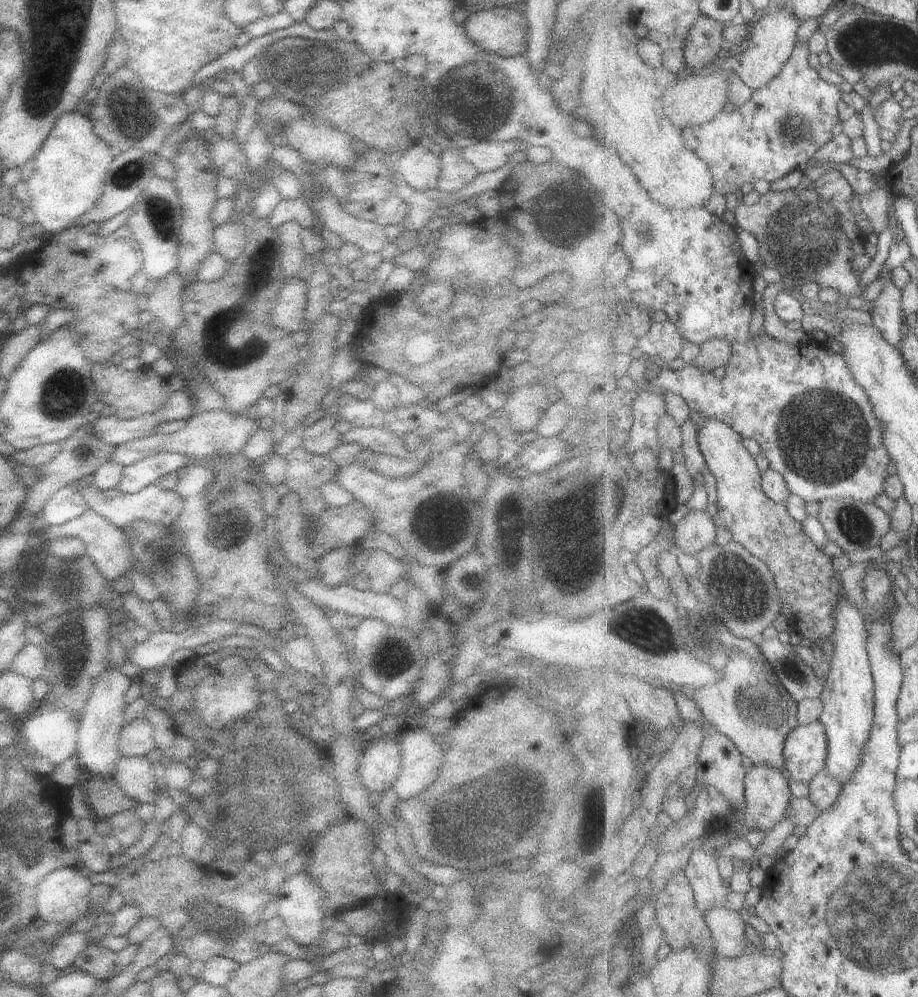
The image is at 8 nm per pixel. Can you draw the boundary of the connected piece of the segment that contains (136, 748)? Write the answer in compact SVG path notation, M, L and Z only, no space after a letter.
M146 718L128 719L122 729L119 748L122 756L150 757L158 753L155 730Z

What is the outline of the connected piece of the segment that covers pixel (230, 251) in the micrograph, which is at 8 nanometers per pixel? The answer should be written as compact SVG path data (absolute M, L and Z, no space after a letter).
M230 220L222 224L220 228L215 228L214 232L214 252L217 252L222 258L236 260L242 254L246 238L244 238L244 223L242 220Z

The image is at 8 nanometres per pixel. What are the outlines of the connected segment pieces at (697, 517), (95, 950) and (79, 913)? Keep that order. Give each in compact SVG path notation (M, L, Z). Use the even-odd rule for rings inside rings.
M690 511L677 525L674 536L676 546L690 554L700 554L714 546L718 536L718 526L708 511Z
M89 943L74 960L73 964L78 970L94 974L100 980L109 980L120 971L117 966L119 953L103 945Z
M64 866L52 871L38 885L36 904L39 922L76 922L85 916L92 906L90 890L92 882L88 877L80 875L74 867Z

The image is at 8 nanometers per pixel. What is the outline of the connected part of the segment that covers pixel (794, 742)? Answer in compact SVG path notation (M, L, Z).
M819 721L799 725L786 742L786 772L791 780L811 782L824 772L830 752L828 728Z

